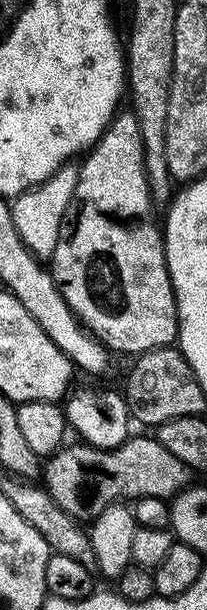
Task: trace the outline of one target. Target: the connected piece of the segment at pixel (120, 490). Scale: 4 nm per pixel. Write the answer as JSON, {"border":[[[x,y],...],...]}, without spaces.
{"border":[[[132,435],[112,449],[77,444],[65,444],[52,453],[43,464],[42,478],[54,504],[79,522],[91,522],[114,502],[134,501],[146,496],[171,500],[191,482],[191,469],[174,457],[155,436]]]}

